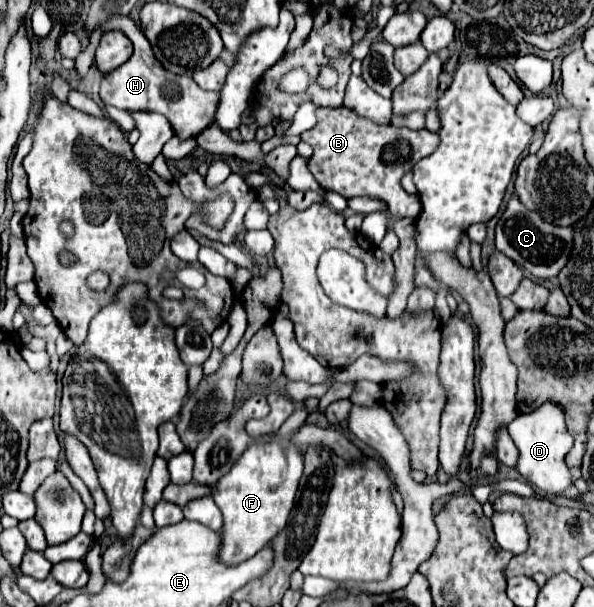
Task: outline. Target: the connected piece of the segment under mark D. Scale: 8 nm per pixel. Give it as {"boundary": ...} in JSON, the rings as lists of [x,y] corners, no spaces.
{"boundary":[[[543,402],[537,410],[519,414],[509,424],[507,432],[519,448],[517,470],[523,478],[547,494],[561,494],[571,486],[571,474],[563,458],[573,448],[573,436],[565,428],[565,410],[557,402]]]}

